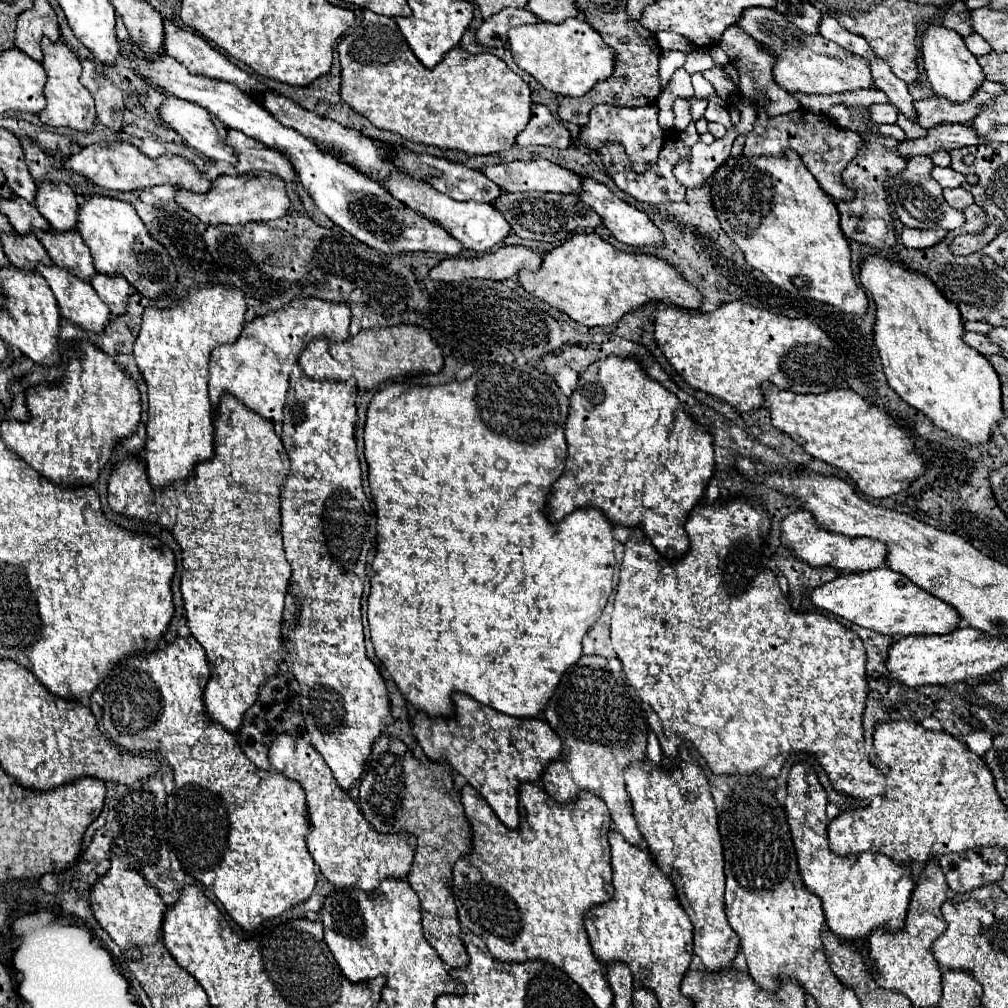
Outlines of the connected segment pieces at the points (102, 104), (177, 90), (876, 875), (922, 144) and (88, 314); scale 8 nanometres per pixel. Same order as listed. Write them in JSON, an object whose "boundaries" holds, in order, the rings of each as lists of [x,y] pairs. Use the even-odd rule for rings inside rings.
{"boundaries":[[[[82,60],[82,84],[94,96],[98,120],[110,128],[112,132],[122,130],[122,114],[124,114],[124,94],[108,80],[104,74],[96,70],[90,60]]],[[[162,56],[158,60],[142,60],[138,64],[140,72],[152,78],[158,86],[174,94],[176,98],[194,102],[208,112],[212,112],[226,128],[234,128],[244,132],[246,136],[260,140],[268,148],[274,148],[282,152],[298,172],[298,178],[302,186],[310,192],[316,206],[340,228],[350,232],[354,238],[358,238],[362,244],[384,252],[384,254],[402,254],[402,252],[438,252],[446,256],[460,256],[468,248],[464,244],[458,244],[454,236],[450,236],[446,230],[442,230],[440,224],[434,224],[434,220],[428,220],[426,216],[418,216],[418,212],[410,212],[398,198],[390,196],[382,184],[366,178],[364,174],[358,174],[352,166],[340,162],[330,152],[318,148],[312,140],[306,140],[302,134],[298,134],[294,128],[282,126],[264,106],[260,106],[250,94],[244,94],[242,90],[234,88],[232,84],[212,80],[206,76],[190,74],[180,62],[176,62],[170,56]]],[[[794,764],[788,774],[786,818],[798,856],[798,868],[806,890],[822,900],[828,928],[842,940],[866,940],[872,930],[900,932],[904,926],[910,894],[914,888],[910,868],[892,862],[884,854],[864,852],[860,856],[836,856],[828,848],[826,792],[820,786],[812,766]]],[[[940,124],[928,130],[924,138],[898,142],[898,152],[908,160],[912,156],[932,156],[938,150],[952,152],[954,148],[976,146],[982,140],[976,136],[972,126],[964,124]]],[[[38,268],[38,272],[44,276],[44,280],[50,284],[62,318],[70,320],[74,326],[98,334],[104,332],[110,326],[112,314],[110,308],[100,300],[100,296],[94,292],[90,282],[82,282],[76,276],[70,276],[64,268]]]]}

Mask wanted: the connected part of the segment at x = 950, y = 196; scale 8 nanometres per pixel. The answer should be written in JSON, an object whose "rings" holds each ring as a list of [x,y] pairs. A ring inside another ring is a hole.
{"rings":[[[946,188],[946,190],[944,190],[944,200],[946,200],[952,208],[956,208],[956,210],[964,210],[964,208],[968,208],[970,204],[974,204],[970,192],[966,192],[964,188],[952,188],[952,190]]]}

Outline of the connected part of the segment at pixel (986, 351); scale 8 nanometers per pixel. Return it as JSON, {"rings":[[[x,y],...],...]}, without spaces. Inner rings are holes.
{"rings":[[[964,332],[964,342],[972,348],[976,348],[980,354],[990,356],[990,354],[998,354],[1000,348],[996,344],[992,344],[984,334],[976,334],[976,332]]]}

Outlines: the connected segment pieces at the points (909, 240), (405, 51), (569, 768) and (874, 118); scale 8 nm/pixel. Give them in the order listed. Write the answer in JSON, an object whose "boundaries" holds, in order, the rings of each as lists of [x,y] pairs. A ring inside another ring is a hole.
{"boundaries":[[[[904,228],[900,238],[906,248],[922,250],[922,248],[934,248],[934,244],[942,242],[946,236],[944,230],[908,230]]],[[[364,10],[364,32],[348,34],[338,44],[342,64],[342,100],[360,116],[366,116],[376,128],[396,132],[410,142],[438,146],[442,150],[460,150],[466,154],[494,154],[510,148],[518,132],[526,128],[532,116],[528,84],[512,72],[506,62],[494,54],[470,54],[460,48],[450,50],[442,62],[428,70],[408,48],[396,22]]],[[[582,656],[560,680],[554,696],[550,698],[546,710],[544,710],[544,718],[550,724],[550,728],[554,728],[554,732],[560,736],[562,740],[562,760],[550,764],[542,776],[542,786],[546,788],[546,792],[556,800],[556,802],[572,802],[578,798],[578,794],[590,792],[590,794],[598,794],[598,798],[602,798],[606,802],[606,806],[610,808],[610,816],[614,822],[614,828],[634,846],[642,846],[642,834],[636,826],[636,820],[632,816],[632,806],[630,806],[630,798],[628,792],[624,788],[624,768],[626,764],[632,762],[642,762],[646,760],[646,744],[648,744],[648,724],[646,718],[642,716],[640,704],[636,700],[636,692],[634,688],[624,680],[624,678],[616,678],[610,672],[608,660],[600,658],[600,656]]],[[[872,104],[868,108],[868,120],[872,124],[896,124],[898,110],[892,104]]]]}

